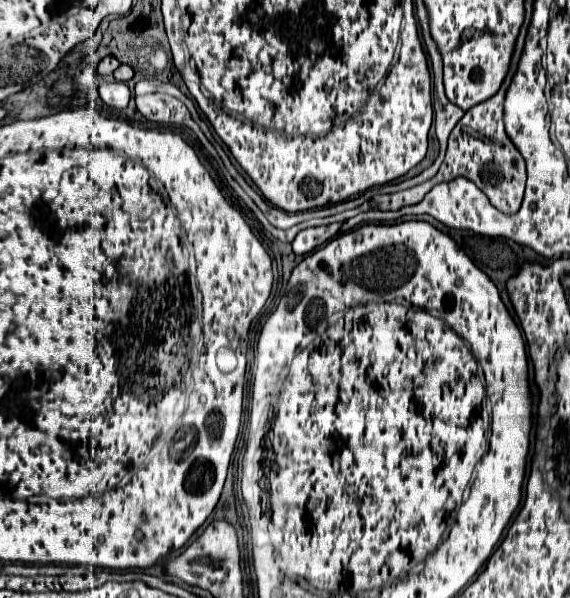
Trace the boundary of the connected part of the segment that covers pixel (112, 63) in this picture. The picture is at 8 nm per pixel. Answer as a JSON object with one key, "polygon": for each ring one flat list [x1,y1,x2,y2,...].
{"polygon":[[104,58,100,64,98,64,98,74,100,76,112,76,112,72,120,66,120,62,116,58]]}

